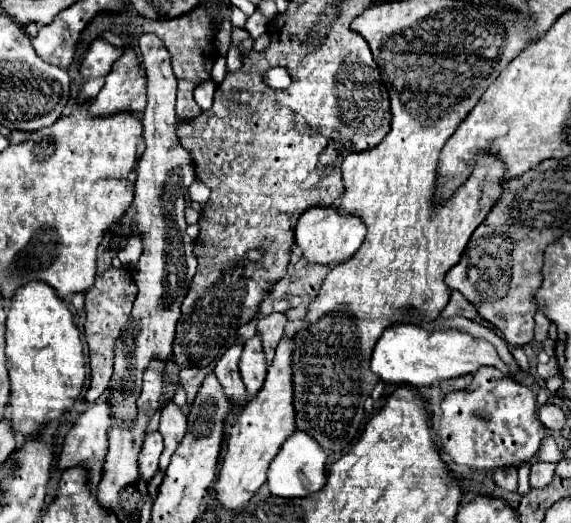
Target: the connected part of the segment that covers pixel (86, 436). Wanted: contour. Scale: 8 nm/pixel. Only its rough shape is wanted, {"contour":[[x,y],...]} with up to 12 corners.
{"contour":[[109,404],[79,414],[57,468],[85,466],[95,494],[107,456]]}

